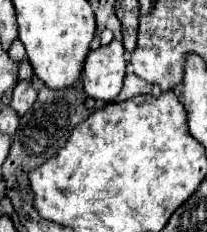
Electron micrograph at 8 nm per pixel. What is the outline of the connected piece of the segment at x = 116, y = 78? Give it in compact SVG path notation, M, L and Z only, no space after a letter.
M119 40L91 50L83 64L85 94L95 100L113 102L123 88L125 66L125 48Z

